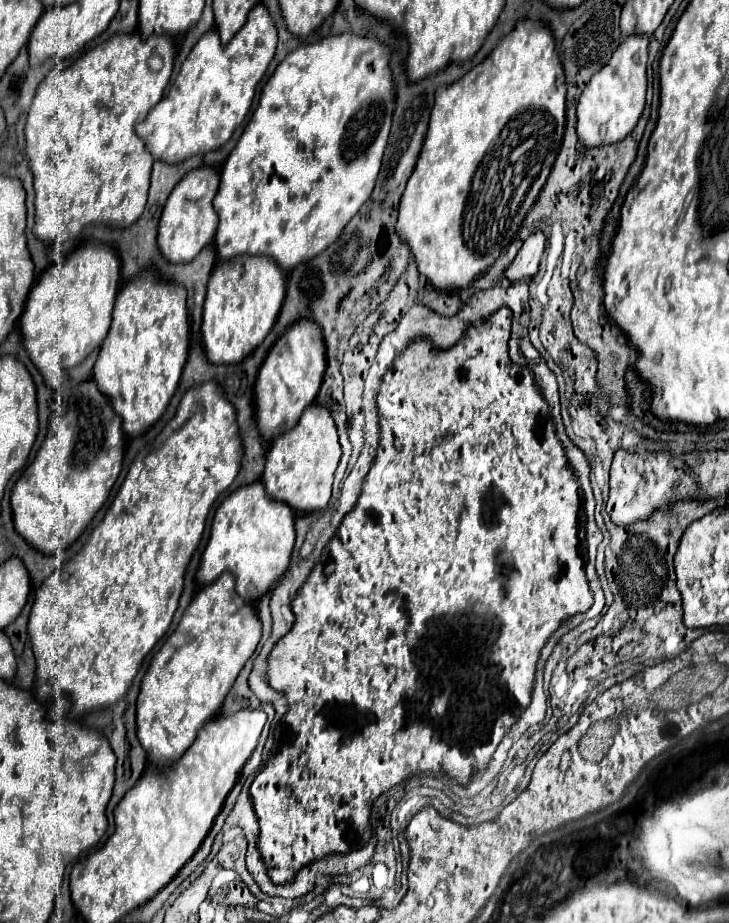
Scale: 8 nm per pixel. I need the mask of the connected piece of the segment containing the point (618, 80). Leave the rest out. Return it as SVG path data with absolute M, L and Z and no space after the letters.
M647 35L625 37L623 43L613 51L609 63L601 71L597 71L583 89L577 103L577 135L583 145L595 147L617 143L625 139L637 125L645 107L647 47Z

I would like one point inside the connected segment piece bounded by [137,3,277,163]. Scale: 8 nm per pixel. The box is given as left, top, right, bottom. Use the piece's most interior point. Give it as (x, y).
(213, 92)

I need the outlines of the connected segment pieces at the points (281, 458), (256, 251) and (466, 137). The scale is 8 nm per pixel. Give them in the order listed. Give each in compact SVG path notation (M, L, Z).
M319 403L309 405L299 423L275 437L267 451L267 465L263 471L263 485L271 499L287 503L299 513L311 513L323 509L331 497L333 473L341 461L343 449L337 437L337 427L327 411Z
M345 31L339 35L325 37L311 45L301 45L295 51L291 51L277 65L277 69L273 71L273 75L269 77L269 81L265 83L265 87L261 91L259 105L257 105L249 125L245 127L241 139L237 141L235 149L227 157L223 171L221 171L221 185L219 185L217 197L213 201L213 207L219 215L219 227L217 227L217 235L215 235L215 249L217 249L219 257L223 257L227 261L227 259L233 259L239 255L263 255L263 257L271 257L275 263L279 263L281 267L291 271L299 263L313 259L315 255L323 253L331 243L335 243L335 239L345 229L345 225L357 215L357 211L369 199L369 195L375 187L375 181L379 177L379 171L381 171L381 159L383 159L383 153L387 147L391 119L395 113L391 55L393 55L393 51L387 45L383 45L377 37L363 37L363 35Z
M517 21L513 31L509 35L505 35L497 47L485 57L483 63L479 63L477 67L473 67L465 77L461 77L459 81L439 87L437 95L435 95L435 105L431 109L431 119L429 119L429 131L423 143L423 149L419 153L417 165L409 177L407 189L401 197L401 207L399 207L399 221L397 221L397 231L403 237L403 241L409 243L413 255L415 255L415 263L421 275L425 275L437 289L463 289L467 287L475 277L479 277L481 273L485 273L495 259L507 249L507 245L513 241L515 233L519 231L527 211L531 209L531 205L535 203L541 187L545 185L545 179L555 163L559 145L563 141L563 129L565 129L565 93L567 93L567 85L565 85L565 75L563 75L563 67L561 67L561 59L555 51L555 41L551 35L551 29L545 27L541 21Z

